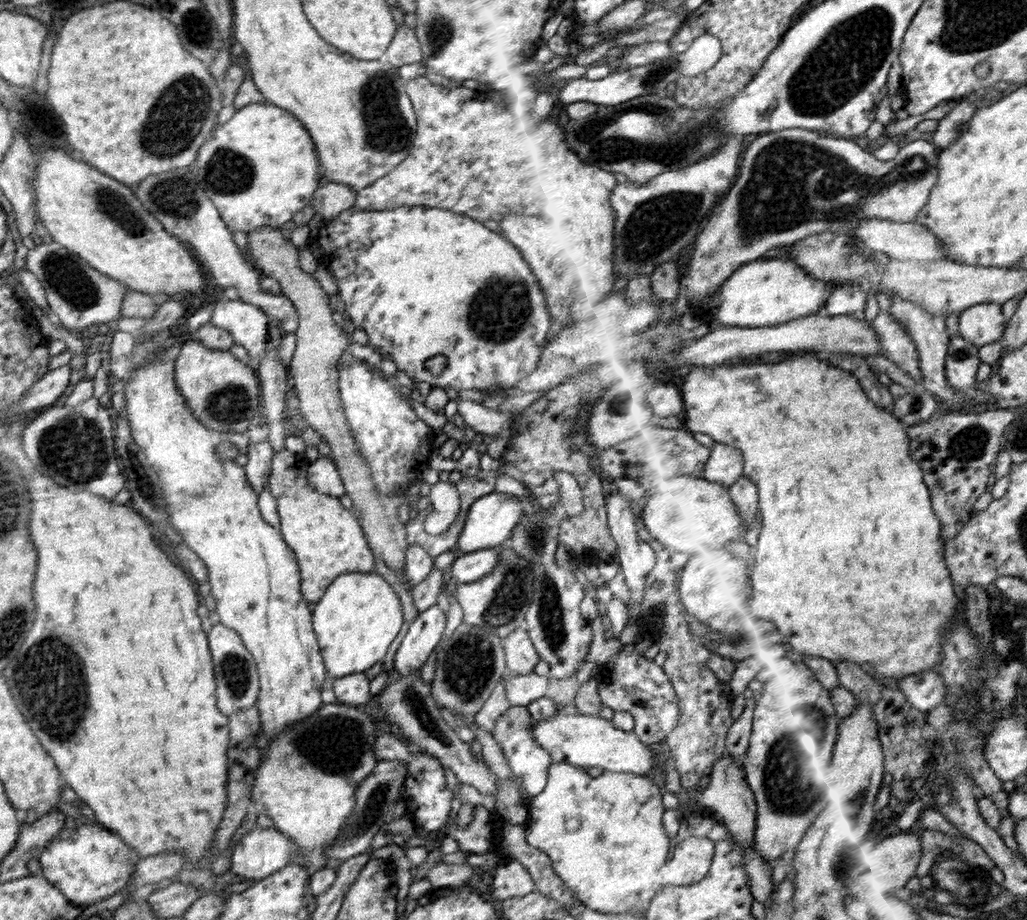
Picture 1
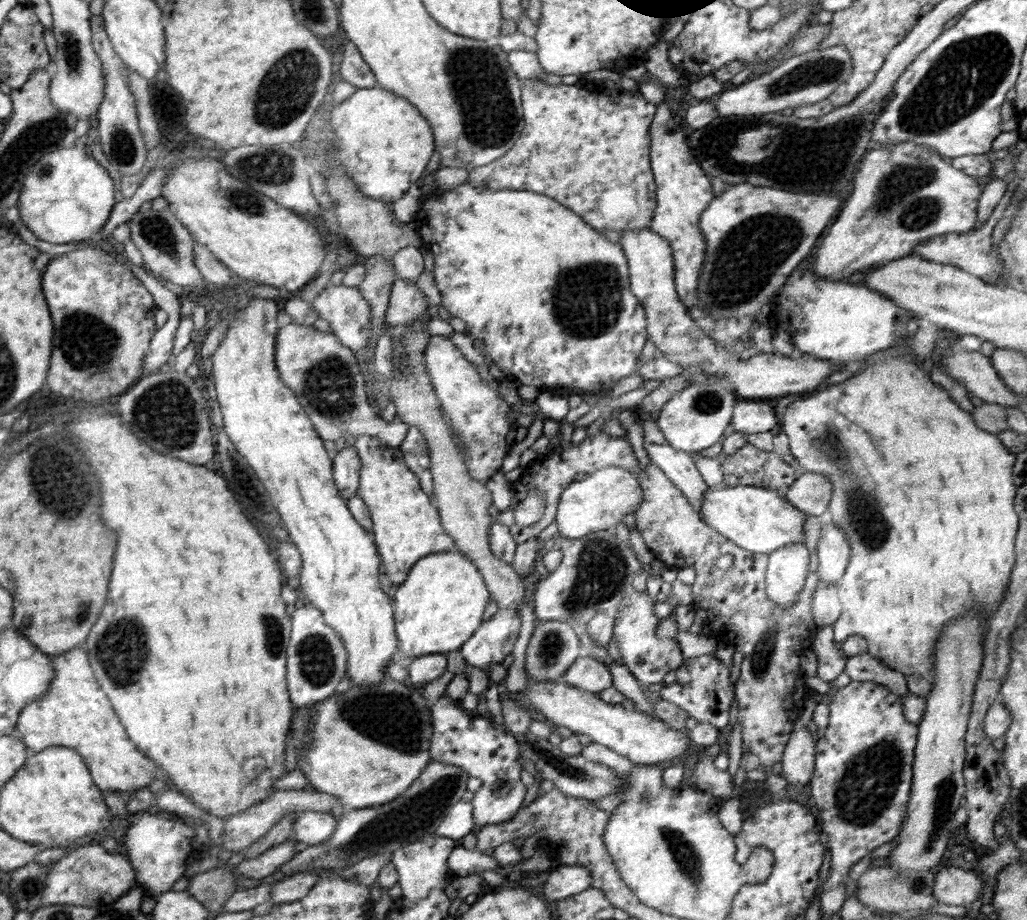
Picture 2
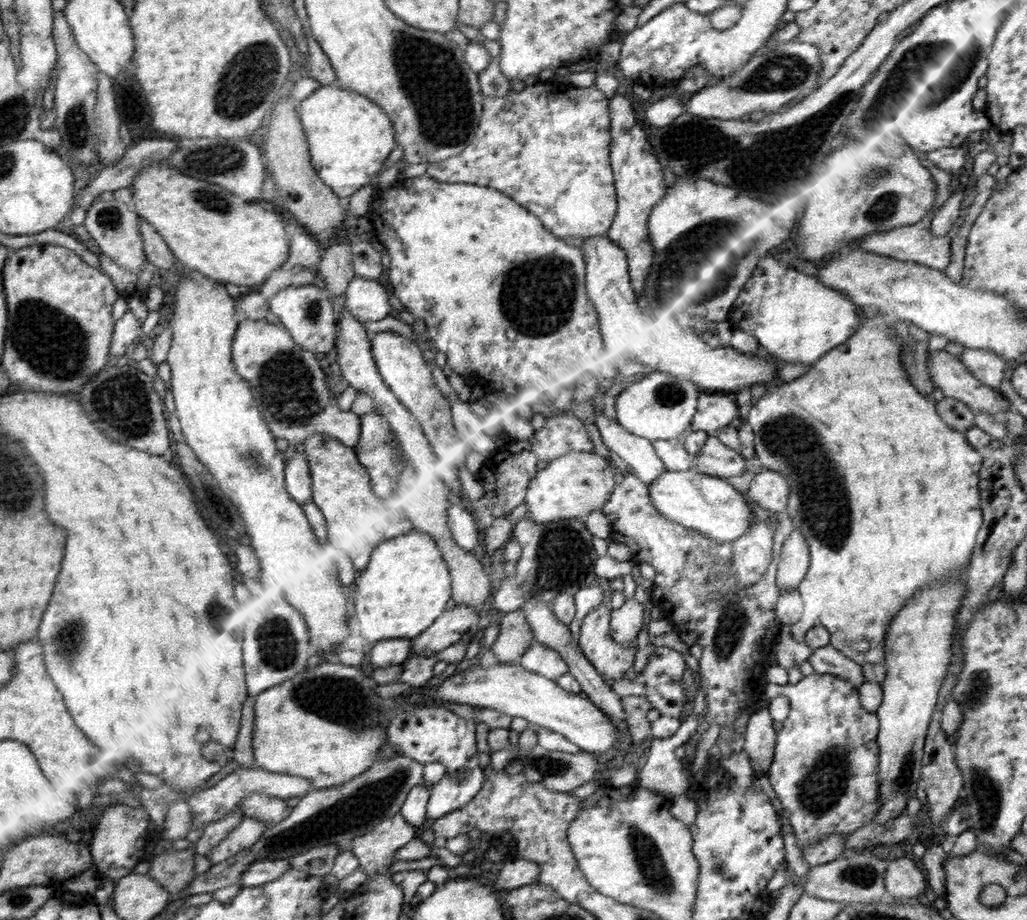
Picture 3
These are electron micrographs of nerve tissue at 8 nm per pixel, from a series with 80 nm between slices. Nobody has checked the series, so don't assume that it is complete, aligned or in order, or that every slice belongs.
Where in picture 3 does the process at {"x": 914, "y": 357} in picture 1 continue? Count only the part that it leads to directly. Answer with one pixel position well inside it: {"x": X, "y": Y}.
{"x": 985, "y": 365}

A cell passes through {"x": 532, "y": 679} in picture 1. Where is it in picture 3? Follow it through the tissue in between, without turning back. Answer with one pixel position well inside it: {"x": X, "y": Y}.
{"x": 540, "y": 659}

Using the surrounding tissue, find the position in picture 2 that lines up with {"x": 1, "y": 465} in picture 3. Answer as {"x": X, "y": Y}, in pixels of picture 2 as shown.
{"x": 49, "y": 475}

